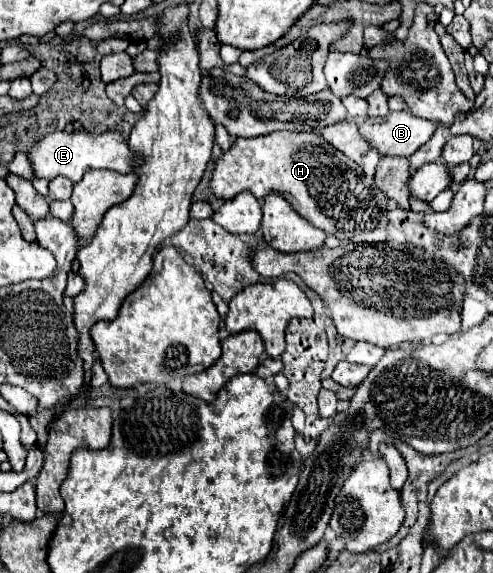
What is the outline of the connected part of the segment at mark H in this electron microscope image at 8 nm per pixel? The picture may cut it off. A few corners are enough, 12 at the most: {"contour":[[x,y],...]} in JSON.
{"contour":[[316,132],[236,138],[210,192],[278,192],[350,242],[386,240],[390,200]]}

